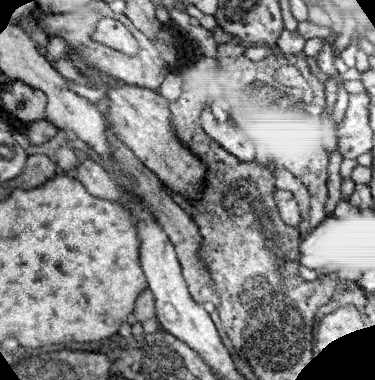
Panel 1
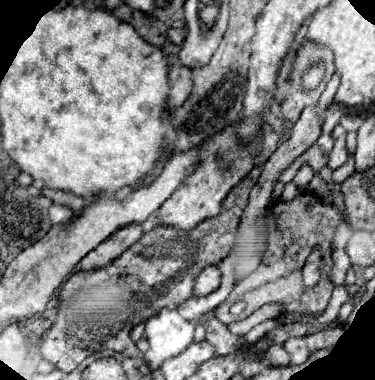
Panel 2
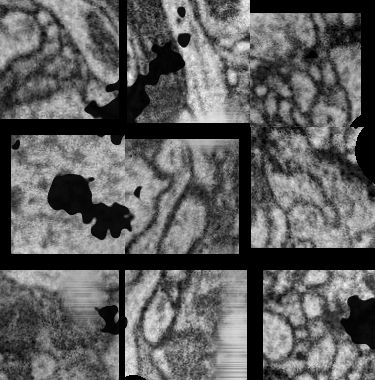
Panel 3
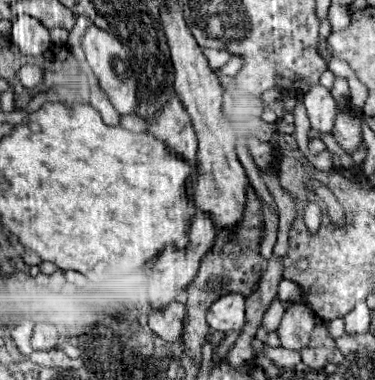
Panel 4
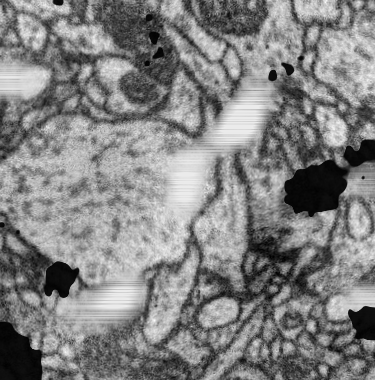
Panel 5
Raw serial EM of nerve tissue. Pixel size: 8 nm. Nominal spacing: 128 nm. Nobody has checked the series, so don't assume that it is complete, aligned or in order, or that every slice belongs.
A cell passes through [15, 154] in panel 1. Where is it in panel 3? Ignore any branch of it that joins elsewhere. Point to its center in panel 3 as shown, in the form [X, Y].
[18, 32]

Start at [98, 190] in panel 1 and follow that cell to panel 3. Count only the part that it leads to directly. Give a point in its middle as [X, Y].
[100, 95]

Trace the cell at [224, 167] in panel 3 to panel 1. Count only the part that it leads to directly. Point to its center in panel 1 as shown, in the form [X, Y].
[269, 310]

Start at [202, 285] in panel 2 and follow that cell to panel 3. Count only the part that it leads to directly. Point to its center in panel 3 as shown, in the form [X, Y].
[256, 237]

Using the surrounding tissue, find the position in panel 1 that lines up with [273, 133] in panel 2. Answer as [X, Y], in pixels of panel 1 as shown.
[162, 90]

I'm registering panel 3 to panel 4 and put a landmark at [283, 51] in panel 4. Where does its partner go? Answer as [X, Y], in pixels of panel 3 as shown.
[272, 61]

